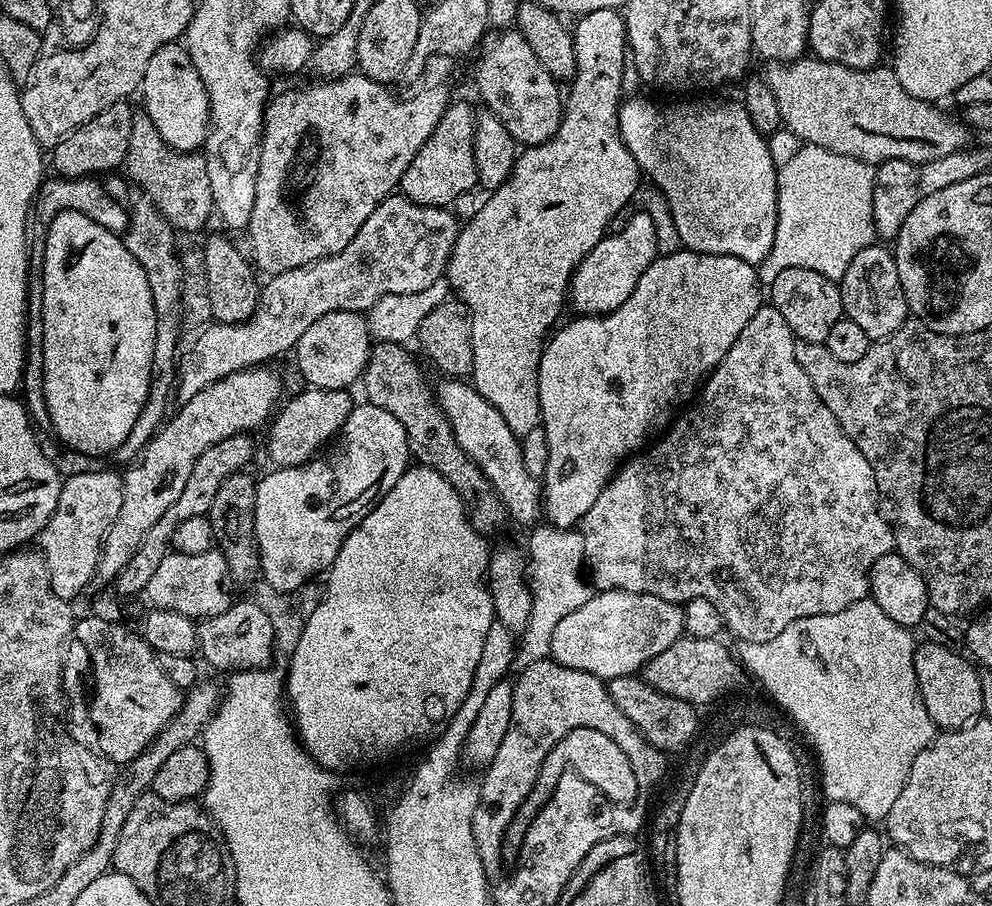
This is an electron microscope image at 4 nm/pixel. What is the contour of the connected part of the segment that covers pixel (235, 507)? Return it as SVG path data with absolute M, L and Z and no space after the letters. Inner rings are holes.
M247 471L230 474L230 478L226 478L222 486L218 486L218 494L214 494L214 502L210 502L207 514L215 547L226 558L229 581L233 585L244 584L244 586L252 585L260 576L260 551L254 530L256 480L248 475Z

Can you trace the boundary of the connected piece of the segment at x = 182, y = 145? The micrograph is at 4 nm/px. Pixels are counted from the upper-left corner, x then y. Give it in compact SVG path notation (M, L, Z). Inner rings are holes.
M173 42L154 50L154 58L146 62L143 92L143 111L165 144L175 152L196 152L208 136L208 95L183 43Z

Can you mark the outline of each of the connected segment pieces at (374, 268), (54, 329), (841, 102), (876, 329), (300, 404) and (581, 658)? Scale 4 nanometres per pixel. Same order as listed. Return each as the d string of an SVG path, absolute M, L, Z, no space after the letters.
M393 194L381 200L380 204L374 210L374 214L370 214L370 218L366 218L366 222L362 222L362 226L358 230L358 234L354 234L354 238L350 238L350 244L346 246L338 254L333 256L324 256L320 260L315 260L312 264L306 266L298 266L291 268L285 272L277 272L269 275L263 281L260 289L260 300L256 304L254 314L248 320L244 320L241 324L222 324L219 322L209 323L207 326L199 329L195 333L196 341L188 348L188 353L181 355L178 360L178 383L174 388L174 400L177 405L190 402L190 398L194 398L194 394L198 394L207 384L213 384L216 380L221 380L224 376L229 376L235 372L243 372L251 370L257 366L267 365L268 360L272 360L275 356L280 356L283 352L291 353L296 347L298 338L302 338L302 330L307 330L313 322L318 322L318 318L322 318L322 314L334 314L335 312L358 312L367 313L368 309L374 306L380 298L385 298L388 294L411 294L414 291L420 291L429 287L436 279L443 277L448 270L448 259L454 250L454 242L457 234L460 233L461 225L456 224L456 216L447 207L431 208L430 206L422 206L410 202L403 194Z
M74 210L58 214L49 222L43 236L44 289L40 292L38 315L44 335L42 387L48 411L46 420L52 423L55 439L65 449L104 458L107 452L128 444L130 430L134 430L138 414L142 414L148 401L156 333L150 282L146 282L146 270L126 250L123 239L106 230L106 226L98 226L86 214Z
M815 58L776 62L766 73L770 90L778 100L778 110L785 129L789 128L804 144L817 144L834 154L846 154L862 162L879 166L886 160L905 160L911 164L934 162L946 158L946 154L965 151L969 147L970 129L967 124L947 116L943 107L914 98L898 82L895 71L888 66L875 68L851 68Z
M873 242L858 254L854 254L854 262L846 266L846 274L839 280L840 293L844 303L844 316L858 322L862 330L872 341L884 340L894 334L909 319L909 293L902 290L902 282L898 282L898 266L896 257L879 243Z
M308 386L303 390L305 392L300 392L289 400L287 397L283 401L282 407L273 415L266 428L268 456L277 468L293 468L299 464L307 464L339 433L340 427L352 413L354 400L348 397L349 393L345 389L326 390Z
M621 588L609 592L597 591L592 595L585 599L582 606L578 606L578 610L574 610L574 614L566 614L566 618L562 618L558 626L554 626L550 656L562 666L594 674L599 680L607 682L619 676L639 673L645 664L649 664L655 656L662 654L666 646L685 635L684 610L679 604L672 604L650 594L627 592Z

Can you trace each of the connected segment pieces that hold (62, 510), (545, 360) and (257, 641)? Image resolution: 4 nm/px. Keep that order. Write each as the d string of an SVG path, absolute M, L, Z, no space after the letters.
M119 471L107 472L83 472L67 477L61 483L58 494L58 504L54 506L54 512L38 532L38 550L44 556L46 570L50 570L50 586L58 598L72 602L75 596L92 584L92 575L96 573L98 558L100 557L100 547L104 541L104 531L110 526L114 518L118 518L118 510L122 507L122 486L124 477Z
M679 250L668 255L657 255L652 265L642 274L642 278L638 278L638 286L634 286L634 294L630 294L630 298L626 298L626 302L621 308L606 316L572 318L576 320L570 321L565 328L557 327L547 337L540 353L538 394L540 395L540 418L546 434L546 470L542 477L542 512L546 520L548 516L547 523L551 527L561 530L575 529L583 521L586 510L590 510L590 506L594 506L598 494L602 494L602 490L608 485L609 480L616 475L617 468L633 454L639 453L653 437L663 433L671 425L677 413L697 395L698 389L704 381L722 362L722 358L728 353L730 346L734 346L734 342L738 338L738 334L742 334L746 322L750 322L750 318L754 318L756 311L762 307L760 288L762 289L762 284L758 279L757 269L753 265L742 262L742 258L711 256L687 250Z
M237 599L222 614L199 621L196 643L205 662L212 668L221 668L225 674L233 670L267 668L273 663L274 626L271 618L251 599Z

